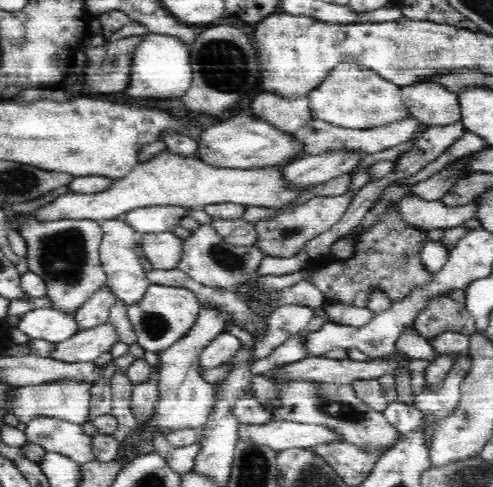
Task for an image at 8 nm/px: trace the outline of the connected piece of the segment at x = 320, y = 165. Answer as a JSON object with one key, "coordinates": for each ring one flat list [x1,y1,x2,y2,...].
{"coordinates":[[337,149,304,156,282,166,288,181,294,185,316,185,348,173,364,159,366,151]]}

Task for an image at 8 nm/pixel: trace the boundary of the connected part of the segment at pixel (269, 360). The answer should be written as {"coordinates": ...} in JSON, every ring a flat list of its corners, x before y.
{"coordinates":[[306,331,294,334,287,342,278,346,266,358,258,359,252,364,252,373,254,376,262,375,270,369,286,363,293,363,308,357,306,349,304,349,304,338,308,336]]}

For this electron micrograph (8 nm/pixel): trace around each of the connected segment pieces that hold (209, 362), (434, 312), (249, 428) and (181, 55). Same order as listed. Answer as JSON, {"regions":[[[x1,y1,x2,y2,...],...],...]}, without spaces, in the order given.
{"regions":[[[227,331,222,332,202,350,197,368,201,371,227,364,235,356,235,353,242,349,242,342,236,336,232,336]],[[452,290,450,294,432,298,411,326,429,341,446,332,460,333,464,337,476,332,475,319,468,313,464,290]],[[278,420,261,425,241,424,237,437,239,441,252,439,254,443,266,444,276,451,286,447,315,447,317,444,343,441,339,432,325,426]],[[148,33,140,42,132,57,132,72,128,96,156,96,156,98,180,98,190,88,193,73,189,44,175,36]]]}

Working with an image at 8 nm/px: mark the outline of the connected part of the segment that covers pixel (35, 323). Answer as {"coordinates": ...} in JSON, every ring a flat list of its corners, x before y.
{"coordinates":[[49,308,32,310,22,316,15,328,31,339,42,339,50,343,60,344,74,334,78,334,78,325,74,315,66,315]]}

